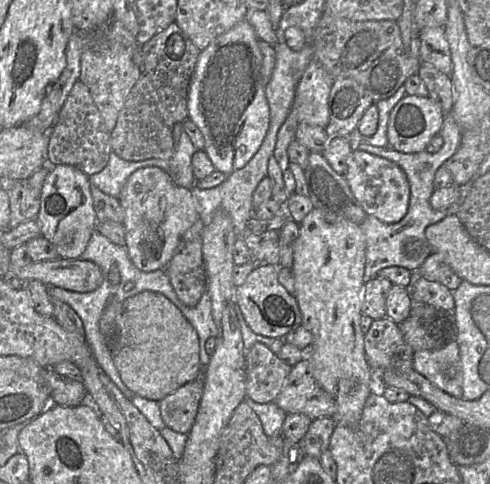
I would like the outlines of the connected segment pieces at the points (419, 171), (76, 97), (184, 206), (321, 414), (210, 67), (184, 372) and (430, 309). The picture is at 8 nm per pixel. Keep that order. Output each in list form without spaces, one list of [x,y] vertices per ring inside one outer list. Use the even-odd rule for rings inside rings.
[[[400,87],[397,92],[388,99],[381,100],[376,103],[378,109],[378,128],[373,136],[367,137],[361,135],[356,129],[348,137],[351,143],[360,142],[353,150],[361,150],[372,155],[387,159],[397,164],[406,174],[410,187],[410,200],[406,215],[396,223],[384,223],[374,216],[367,215],[365,220],[360,224],[360,228],[365,236],[365,269],[364,280],[367,282],[377,275],[379,271],[391,266],[404,267],[417,275],[417,272],[427,257],[433,253],[425,236],[425,230],[429,225],[435,224],[448,215],[455,215],[464,202],[470,191],[470,182],[460,187],[460,197],[452,206],[446,210],[435,210],[430,205],[430,197],[435,191],[433,187],[433,179],[436,171],[450,159],[458,150],[461,142],[461,130],[455,122],[452,113],[445,115],[442,128],[438,135],[443,138],[443,145],[436,153],[427,151],[417,153],[401,153],[389,147],[387,138],[387,129],[390,113],[394,106],[406,96],[405,87]]]
[[[82,81],[74,84],[56,122],[47,133],[47,164],[51,167],[70,165],[89,177],[105,168],[112,153],[111,132],[108,131],[89,89]]]
[[[142,168],[132,173],[118,200],[124,211],[125,247],[131,262],[143,272],[164,270],[182,236],[200,220],[199,204],[191,190],[177,185],[162,169]]]
[[[307,359],[291,368],[274,403],[287,414],[301,413],[312,420],[332,417],[336,410],[334,398],[315,381]]]
[[[245,19],[201,51],[188,90],[188,118],[204,137],[205,153],[218,172],[229,176],[243,168],[260,148],[270,111],[262,85],[262,54],[253,27]]]
[[[144,291],[122,303],[111,352],[126,387],[149,400],[161,401],[203,375],[196,330],[167,297],[156,292]]]
[[[414,303],[409,316],[398,326],[414,352],[440,349],[450,341],[456,341],[454,310]]]

